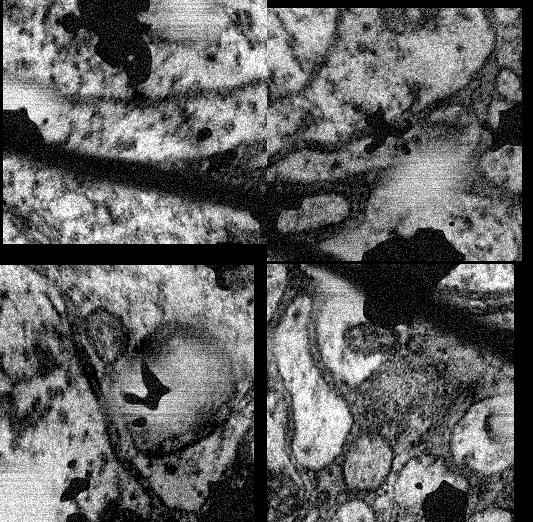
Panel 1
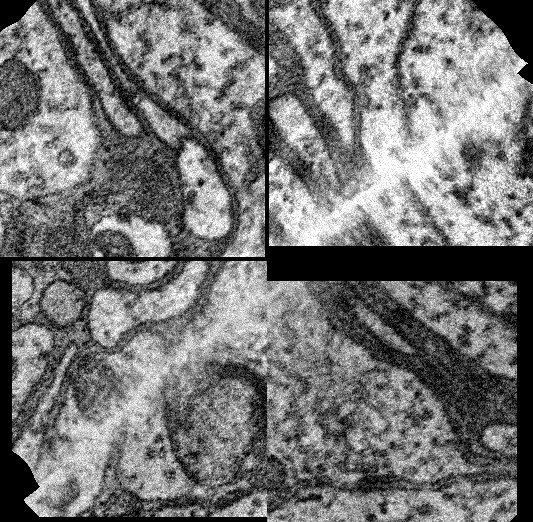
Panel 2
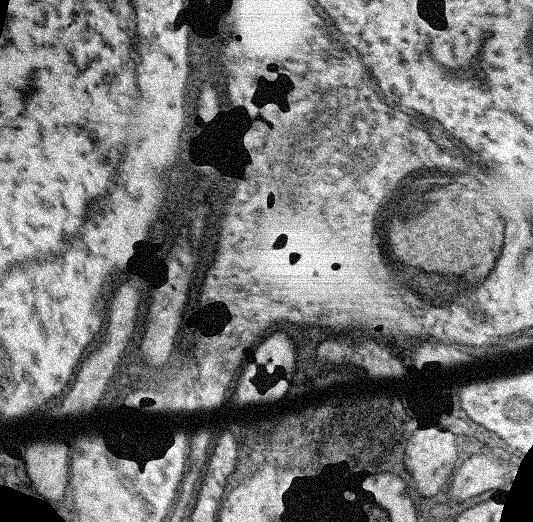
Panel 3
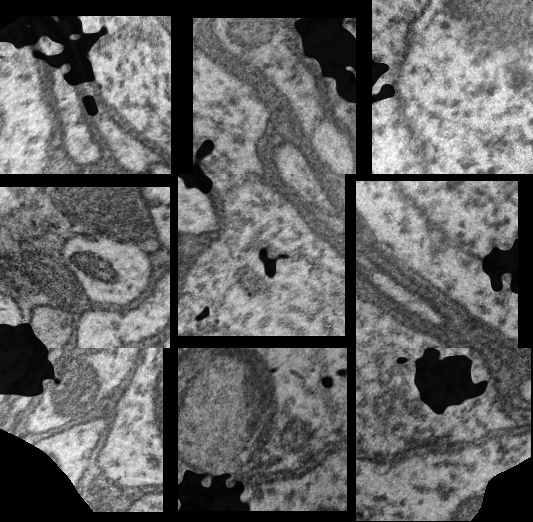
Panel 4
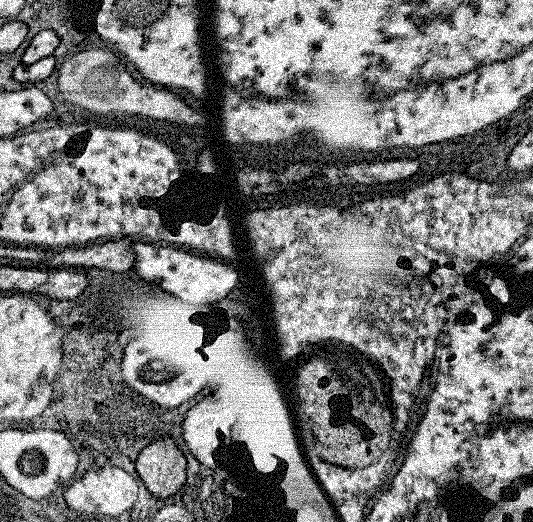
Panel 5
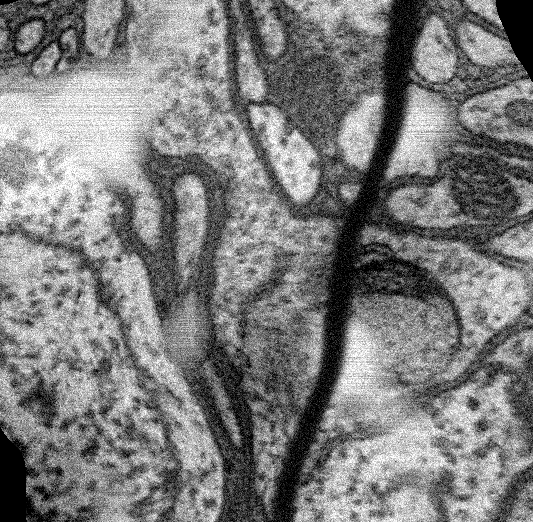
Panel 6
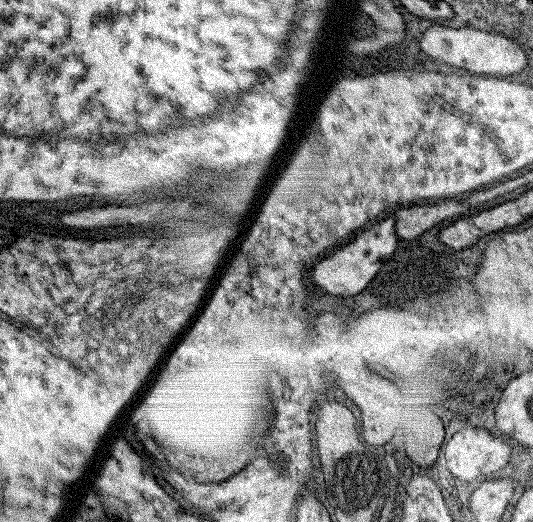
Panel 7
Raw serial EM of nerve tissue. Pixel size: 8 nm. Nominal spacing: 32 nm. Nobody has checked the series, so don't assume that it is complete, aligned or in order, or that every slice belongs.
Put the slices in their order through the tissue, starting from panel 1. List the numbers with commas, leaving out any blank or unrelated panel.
1, 2, 4, 6, 3, 7, 5

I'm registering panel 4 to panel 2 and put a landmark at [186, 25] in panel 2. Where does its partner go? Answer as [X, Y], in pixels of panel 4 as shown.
[158, 54]

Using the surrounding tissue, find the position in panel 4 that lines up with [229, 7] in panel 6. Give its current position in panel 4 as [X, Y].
[93, 87]

